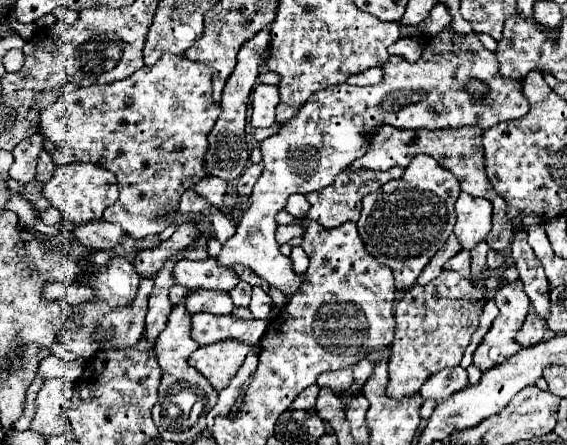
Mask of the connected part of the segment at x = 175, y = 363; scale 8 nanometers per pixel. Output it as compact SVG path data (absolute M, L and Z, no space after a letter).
M177 305L169 317L167 329L155 341L155 353L163 369L161 387L169 389L181 381L181 373L197 373L187 365L189 355L199 345L191 339L191 317L185 313L185 305Z

